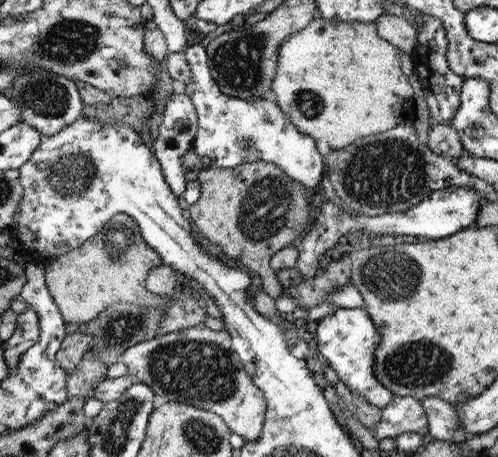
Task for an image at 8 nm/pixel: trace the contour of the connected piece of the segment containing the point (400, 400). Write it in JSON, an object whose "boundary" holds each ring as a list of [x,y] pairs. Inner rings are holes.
{"boundary":[[[395,395],[394,399],[387,407],[382,409],[381,422],[373,430],[377,440],[385,438],[396,438],[402,435],[402,433],[420,433],[428,440],[428,435],[430,433],[429,429],[429,419],[426,416],[426,410],[424,409],[422,402],[414,397],[405,397],[401,395]]]}

